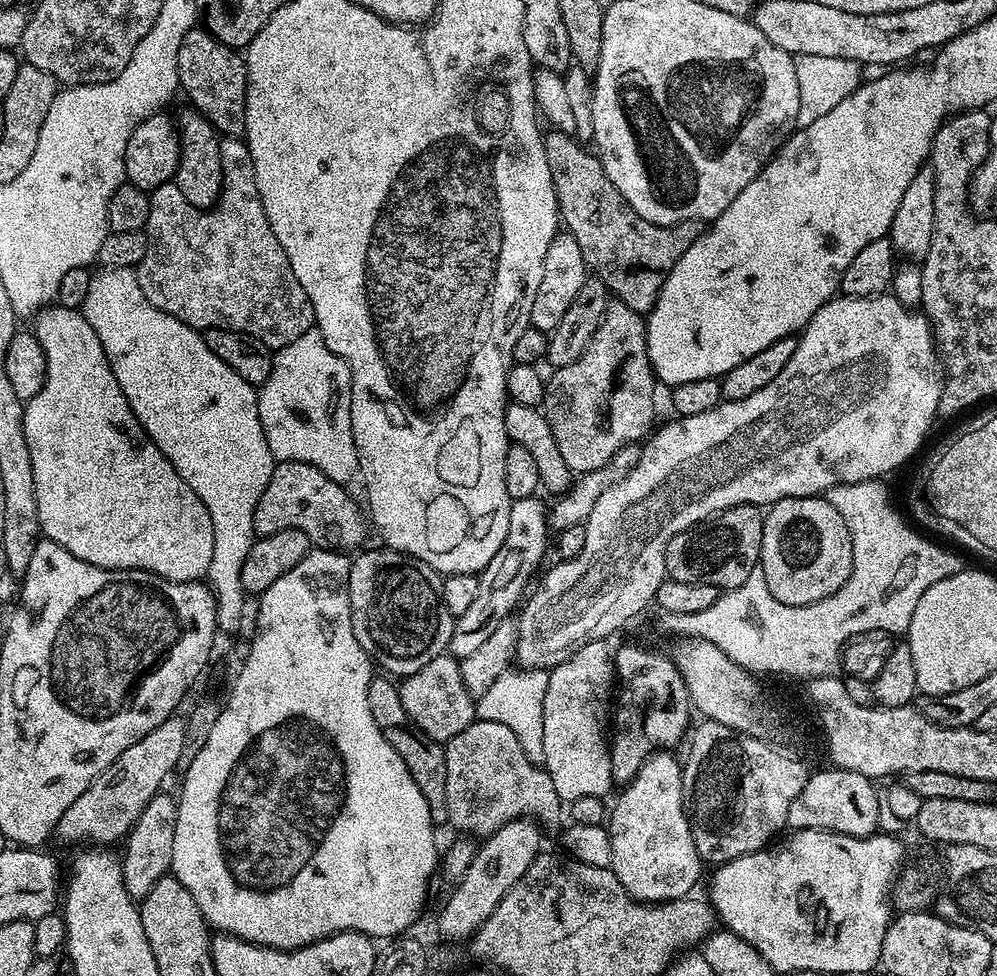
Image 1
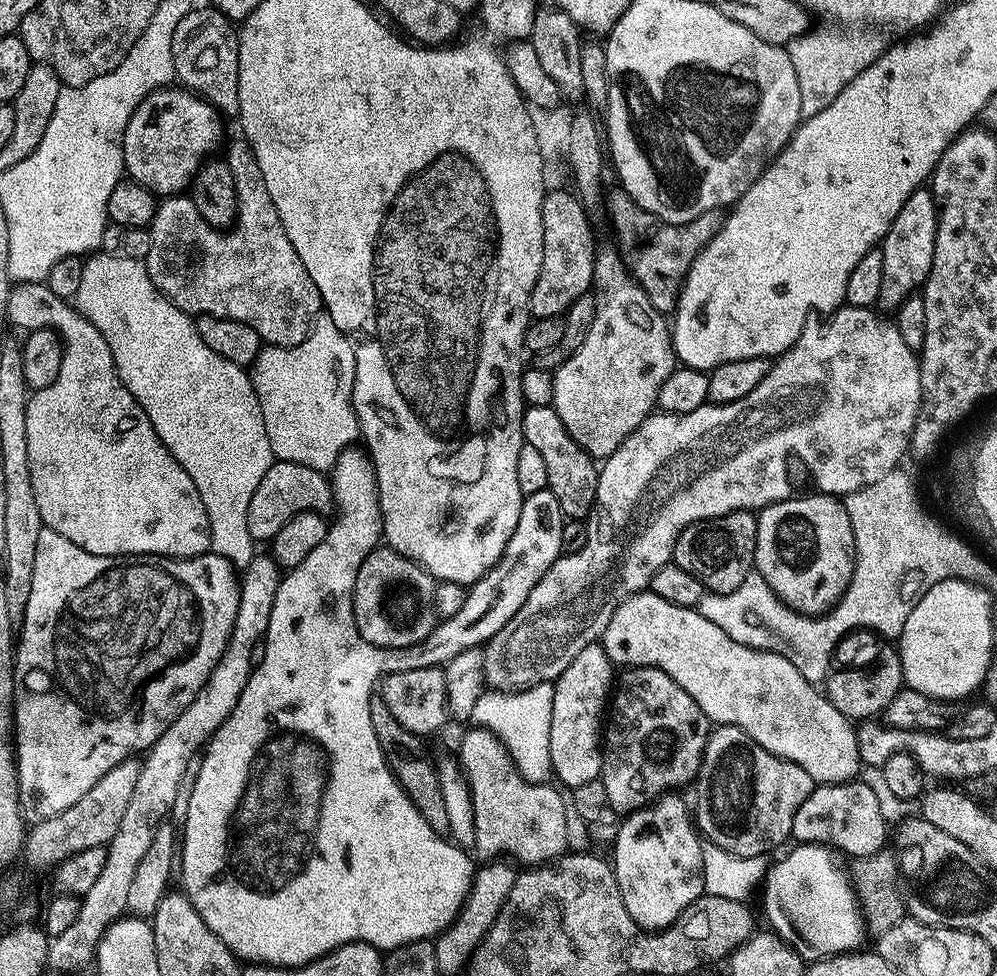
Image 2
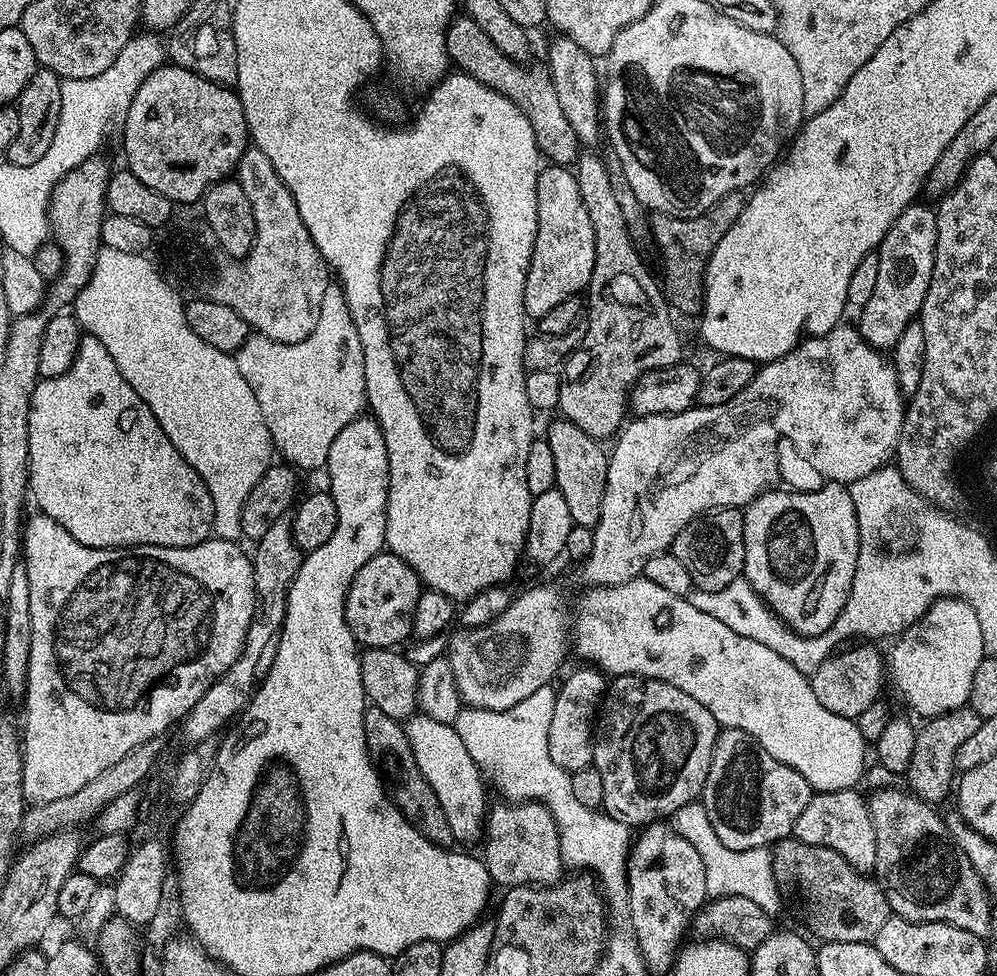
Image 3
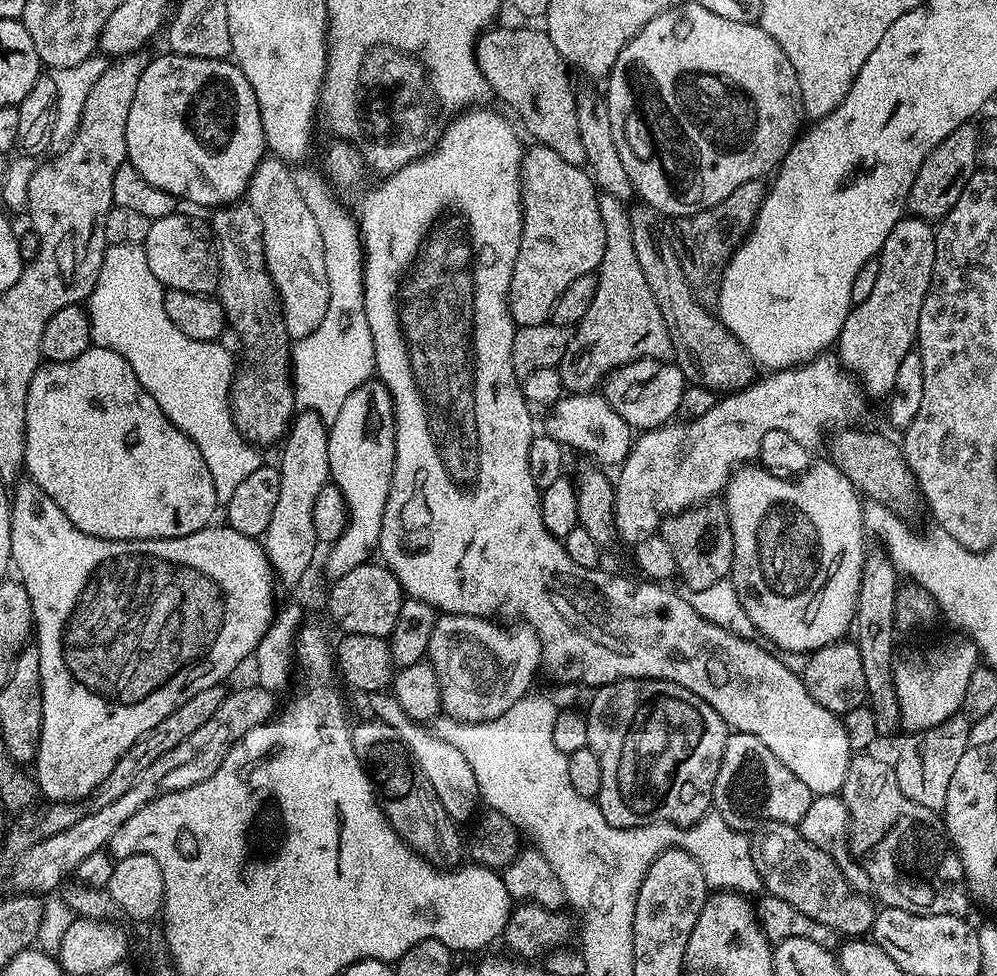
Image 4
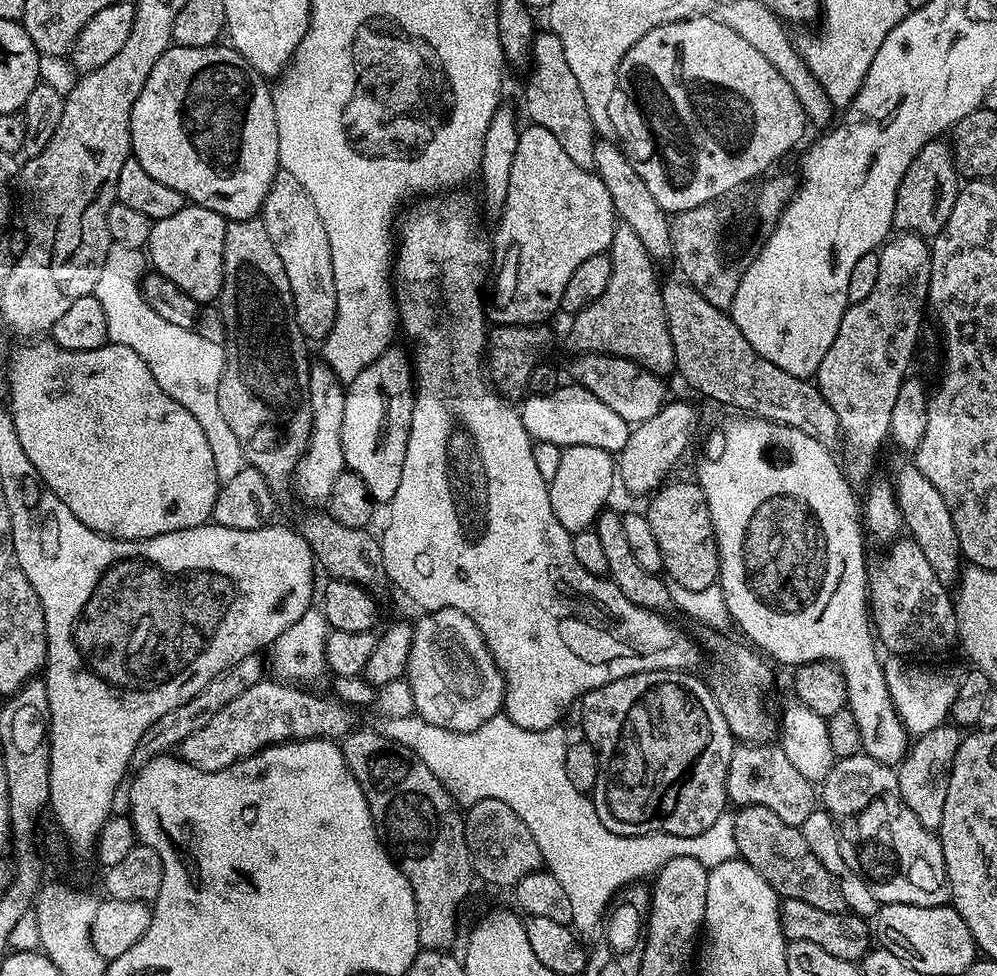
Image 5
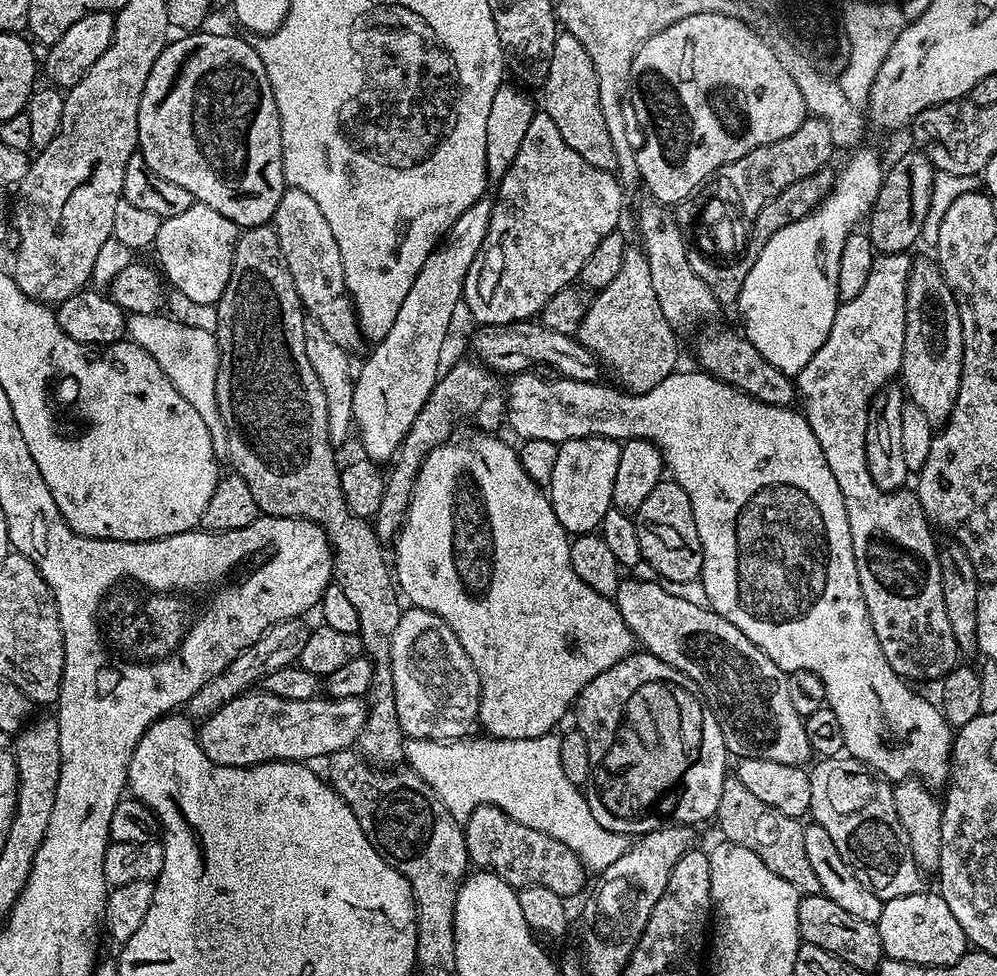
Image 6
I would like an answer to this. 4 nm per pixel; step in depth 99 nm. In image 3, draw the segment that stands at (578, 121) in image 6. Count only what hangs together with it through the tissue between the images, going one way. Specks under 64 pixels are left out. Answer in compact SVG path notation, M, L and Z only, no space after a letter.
M466 14L457 15L446 29L446 50L449 61L459 71L498 90L498 94L510 97L524 111L530 126L534 126L534 138L545 161L556 166L575 165L582 145L566 119L566 114L558 102L558 94L554 94L551 76L543 67L523 68L523 63L502 54L502 50L498 50L498 46L494 46L490 38L486 38L482 26L475 24Z

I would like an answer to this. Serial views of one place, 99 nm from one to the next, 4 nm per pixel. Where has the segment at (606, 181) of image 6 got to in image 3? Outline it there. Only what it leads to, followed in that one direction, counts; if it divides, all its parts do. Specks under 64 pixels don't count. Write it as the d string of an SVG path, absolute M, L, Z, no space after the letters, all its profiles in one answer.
M544 166L538 178L538 222L534 250L530 258L530 266L526 274L526 290L524 291L524 314L528 318L538 318L542 314L554 310L566 298L580 296L585 291L594 274L594 226L590 226L590 214L586 214L586 206L582 202L582 194L578 190L575 171L568 166Z

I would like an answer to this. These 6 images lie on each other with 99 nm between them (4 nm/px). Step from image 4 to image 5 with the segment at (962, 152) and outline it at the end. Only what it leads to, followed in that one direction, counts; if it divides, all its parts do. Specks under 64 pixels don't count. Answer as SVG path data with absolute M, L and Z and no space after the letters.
M940 138L930 141L922 146L922 150L918 150L914 162L910 162L906 174L902 174L898 198L894 202L893 229L925 238L936 236L940 228L946 226L946 218L950 218L950 210L954 210L961 187L962 177L956 171L951 147Z

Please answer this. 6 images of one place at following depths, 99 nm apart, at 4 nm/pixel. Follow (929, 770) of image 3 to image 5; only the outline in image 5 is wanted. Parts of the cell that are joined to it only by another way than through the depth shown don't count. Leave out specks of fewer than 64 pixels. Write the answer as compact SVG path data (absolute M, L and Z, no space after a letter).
M948 722L939 724L934 730L911 741L908 753L896 768L898 790L906 806L914 810L918 822L922 822L922 826L926 828L939 829L942 822L942 809L946 807L946 790L950 786L950 774L961 739L962 732L959 727Z

